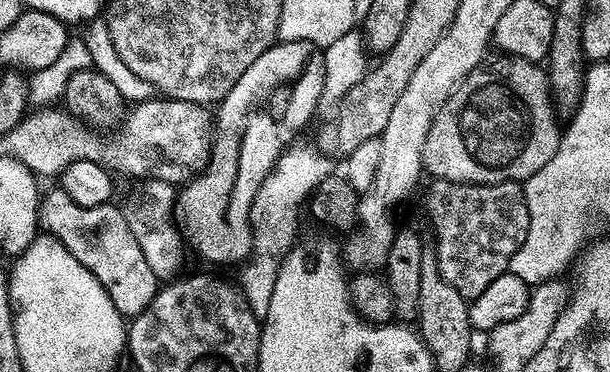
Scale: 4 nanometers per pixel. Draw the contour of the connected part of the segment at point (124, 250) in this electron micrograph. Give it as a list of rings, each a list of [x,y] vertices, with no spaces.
[[[54,189],[41,196],[40,223],[65,245],[76,261],[83,263],[94,274],[121,315],[133,317],[144,313],[144,309],[152,305],[152,297],[156,297],[160,280],[156,273],[152,273],[136,237],[132,237],[132,229],[128,229],[126,211],[114,206],[113,202],[108,202],[81,207],[72,201],[72,197],[68,197],[68,193]]]

